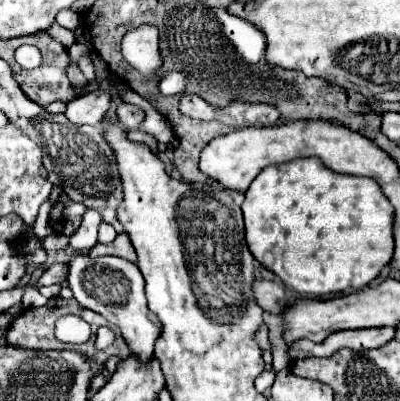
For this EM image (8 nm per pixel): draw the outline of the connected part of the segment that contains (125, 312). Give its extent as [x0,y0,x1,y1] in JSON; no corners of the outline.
[69,254,161,360]

